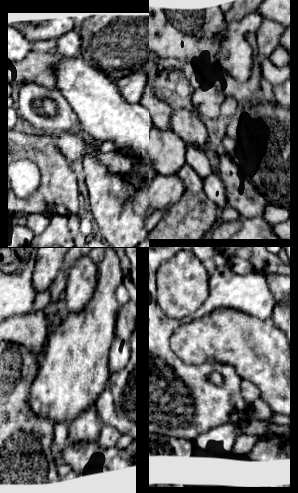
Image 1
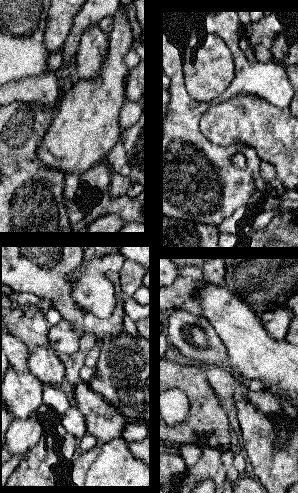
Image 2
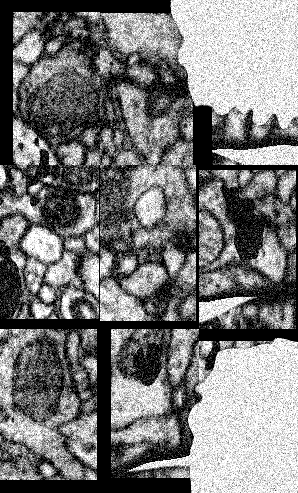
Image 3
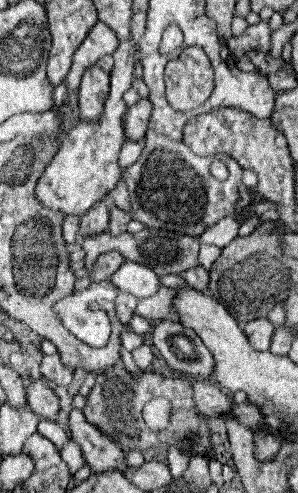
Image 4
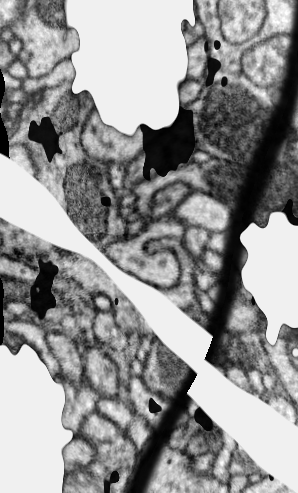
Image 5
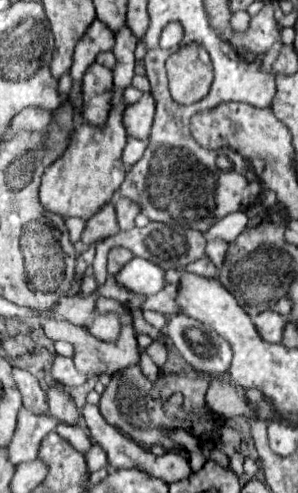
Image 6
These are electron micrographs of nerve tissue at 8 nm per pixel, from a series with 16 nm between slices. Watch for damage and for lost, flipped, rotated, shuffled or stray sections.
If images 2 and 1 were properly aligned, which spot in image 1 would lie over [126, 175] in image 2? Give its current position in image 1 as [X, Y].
[114, 425]

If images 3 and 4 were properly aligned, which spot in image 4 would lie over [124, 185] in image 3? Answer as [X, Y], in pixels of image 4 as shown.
[131, 386]

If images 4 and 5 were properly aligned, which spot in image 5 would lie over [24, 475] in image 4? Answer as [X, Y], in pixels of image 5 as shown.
[85, 459]

